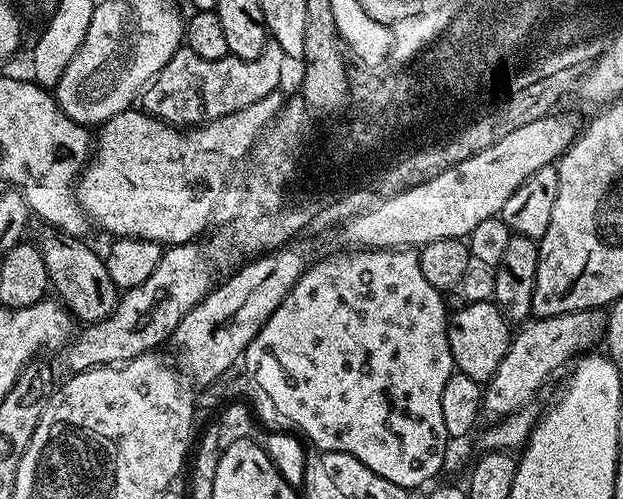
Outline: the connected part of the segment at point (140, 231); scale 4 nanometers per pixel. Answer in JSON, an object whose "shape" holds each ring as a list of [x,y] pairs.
{"shape":[[[276,92],[265,96],[261,100],[257,100],[253,104],[241,108],[237,112],[233,112],[229,116],[221,116],[212,122],[205,122],[202,126],[193,126],[190,128],[183,128],[177,126],[170,126],[169,123],[161,121],[160,118],[155,118],[152,114],[147,113],[142,108],[132,108],[130,110],[123,110],[117,116],[113,116],[109,121],[102,123],[98,127],[97,137],[94,139],[93,157],[88,161],[87,165],[83,167],[82,175],[75,184],[75,200],[79,203],[83,213],[87,215],[92,223],[95,222],[104,230],[105,233],[111,234],[115,238],[144,238],[150,242],[157,242],[164,247],[181,246],[185,242],[195,242],[198,235],[204,233],[204,223],[216,213],[216,202],[218,200],[218,193],[220,191],[220,181],[224,176],[224,171],[231,166],[239,155],[243,154],[247,146],[250,146],[252,140],[257,140],[264,129],[274,122],[278,116],[279,111],[283,108],[285,101],[284,95]]]}

